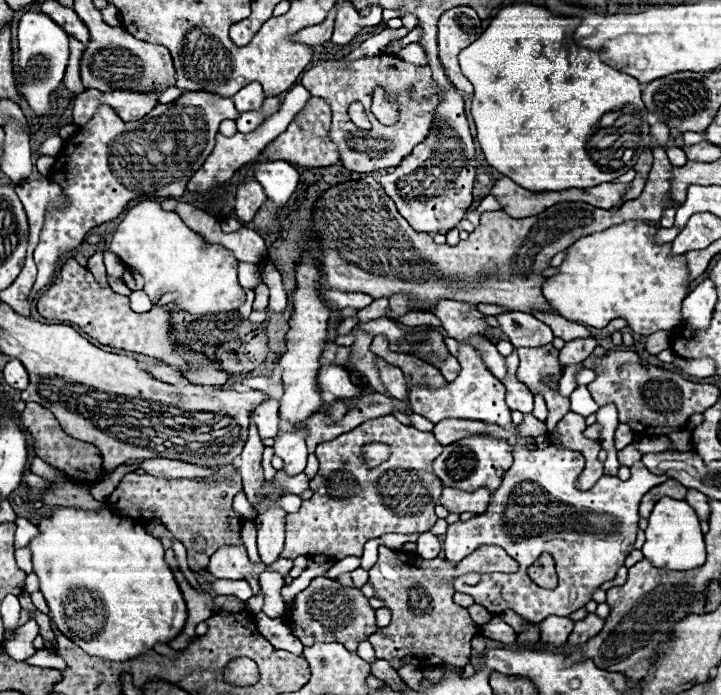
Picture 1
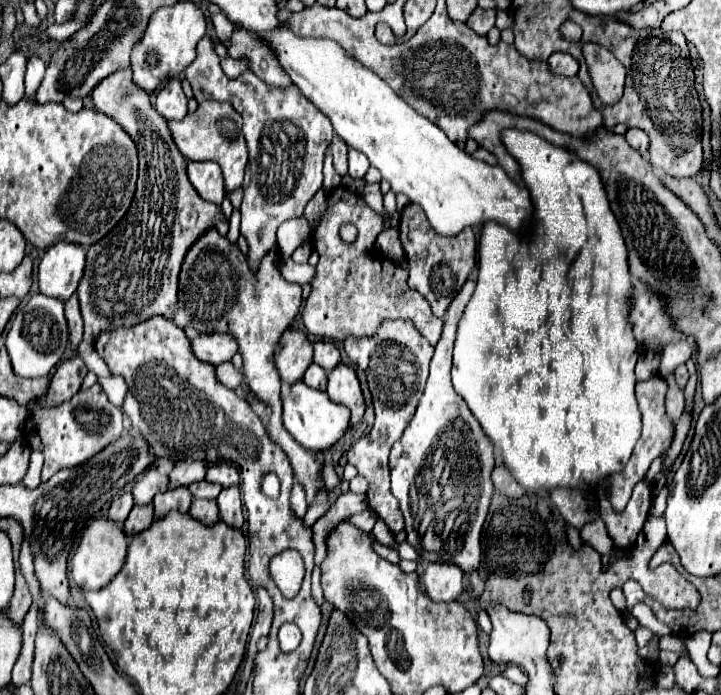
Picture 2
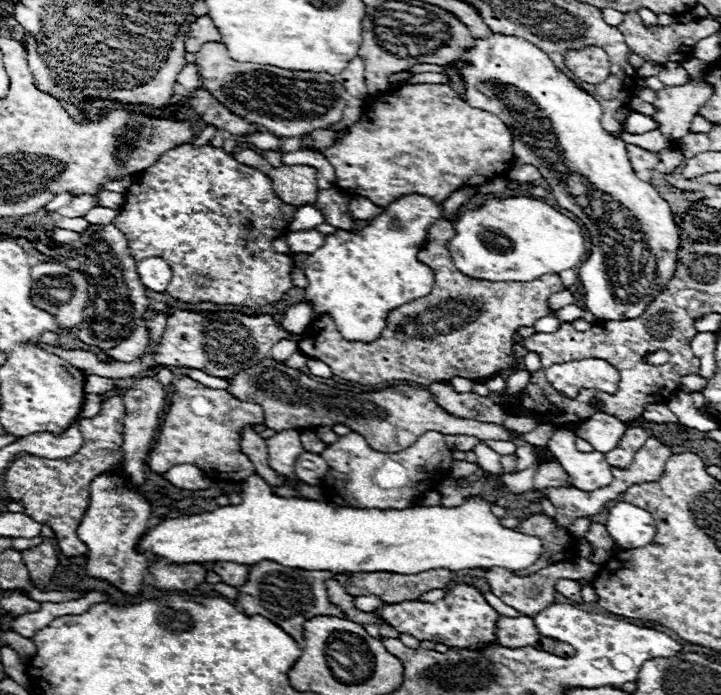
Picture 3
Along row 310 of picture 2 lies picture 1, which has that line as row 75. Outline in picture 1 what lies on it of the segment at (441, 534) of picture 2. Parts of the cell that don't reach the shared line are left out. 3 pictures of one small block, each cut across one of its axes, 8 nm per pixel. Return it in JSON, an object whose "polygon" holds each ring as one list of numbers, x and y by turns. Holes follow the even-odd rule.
{"polygon":[[458,6,448,12,438,22,438,56,446,70,446,76,456,90,472,94,472,84,462,76,458,66,458,52,472,44,482,34,482,20,468,6]]}

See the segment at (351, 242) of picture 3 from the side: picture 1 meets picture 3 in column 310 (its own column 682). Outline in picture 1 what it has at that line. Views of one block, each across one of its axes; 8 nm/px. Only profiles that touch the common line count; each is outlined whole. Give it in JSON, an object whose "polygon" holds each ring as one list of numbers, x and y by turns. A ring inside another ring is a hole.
{"polygon":[[630,220,576,240,566,250,566,258,558,266,558,274,550,276,542,284,542,294,546,302,566,320,582,322,582,326,590,328,604,328,610,320,624,318,628,326,642,336,650,336,658,330,672,330,682,320,682,300,688,296,688,286,692,278,684,254,672,256,672,244,656,244,654,234,654,226,648,226,640,220]]}

